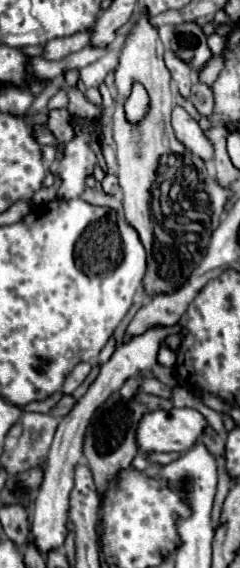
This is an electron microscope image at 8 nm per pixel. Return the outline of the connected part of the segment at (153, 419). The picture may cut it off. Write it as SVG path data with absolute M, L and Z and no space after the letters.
M193 408L155 410L139 422L137 444L141 452L185 452L199 442L205 428L205 416Z

